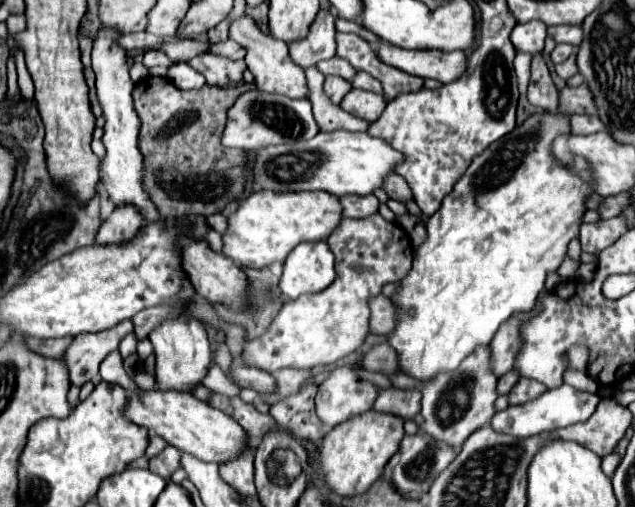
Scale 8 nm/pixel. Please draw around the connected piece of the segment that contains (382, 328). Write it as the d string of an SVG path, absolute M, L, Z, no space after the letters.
M378 295L374 299L370 299L370 331L378 333L378 335L386 335L390 331L394 331L394 323L396 323L396 307L392 305L392 299L386 295Z

